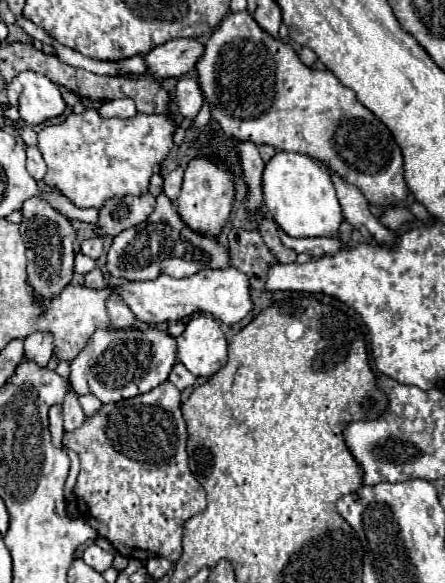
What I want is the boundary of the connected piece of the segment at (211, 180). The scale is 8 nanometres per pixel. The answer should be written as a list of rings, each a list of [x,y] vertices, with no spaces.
[[[204,157],[190,161],[184,173],[182,191],[178,195],[178,215],[192,231],[206,237],[218,237],[230,215],[232,201],[234,201],[232,175],[222,163],[214,163]]]

